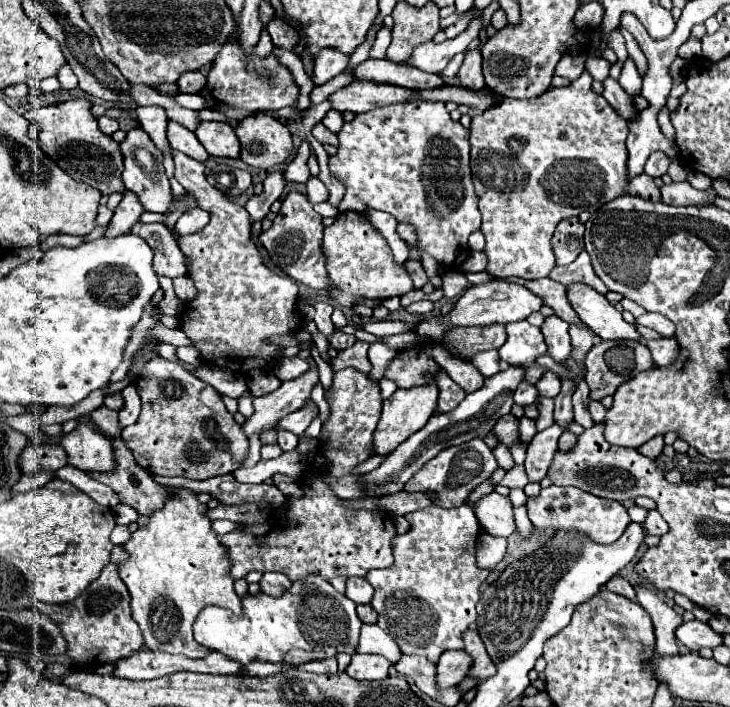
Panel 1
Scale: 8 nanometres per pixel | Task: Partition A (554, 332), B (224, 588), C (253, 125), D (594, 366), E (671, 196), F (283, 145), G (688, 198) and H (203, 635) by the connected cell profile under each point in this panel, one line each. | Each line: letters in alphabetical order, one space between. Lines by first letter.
A
B
C F
D
E G
H

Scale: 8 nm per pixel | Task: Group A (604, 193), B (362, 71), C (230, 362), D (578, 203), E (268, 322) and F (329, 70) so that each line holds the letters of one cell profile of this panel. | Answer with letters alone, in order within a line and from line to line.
A D
B
C E
F

